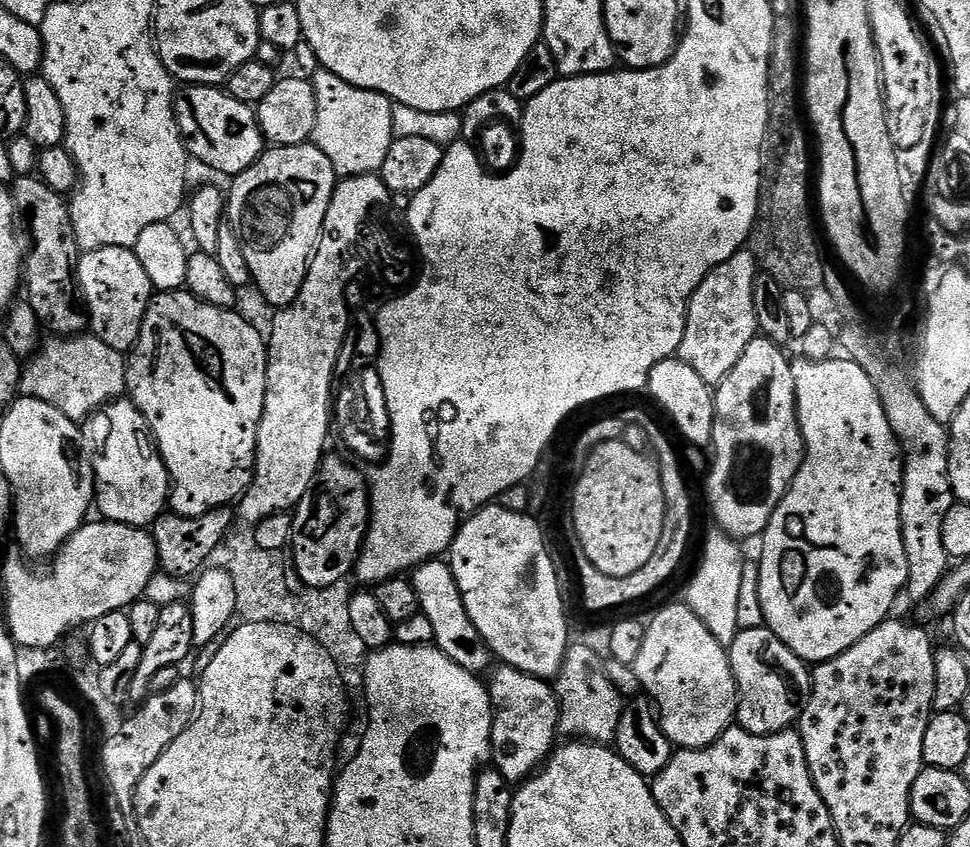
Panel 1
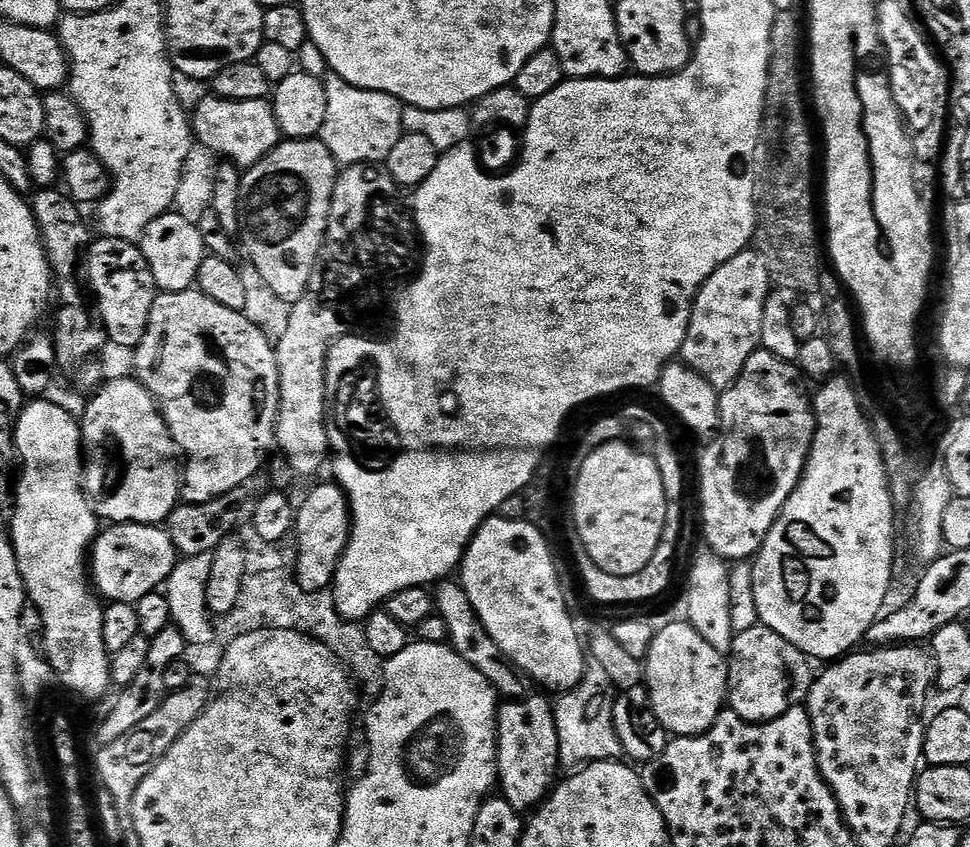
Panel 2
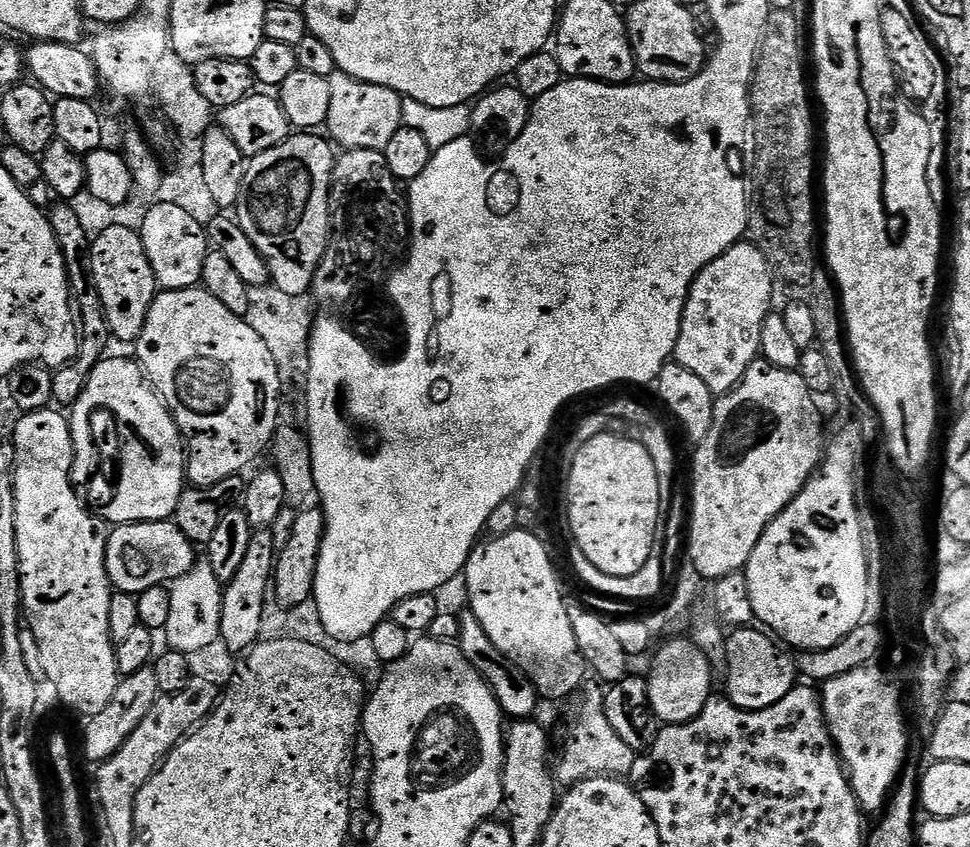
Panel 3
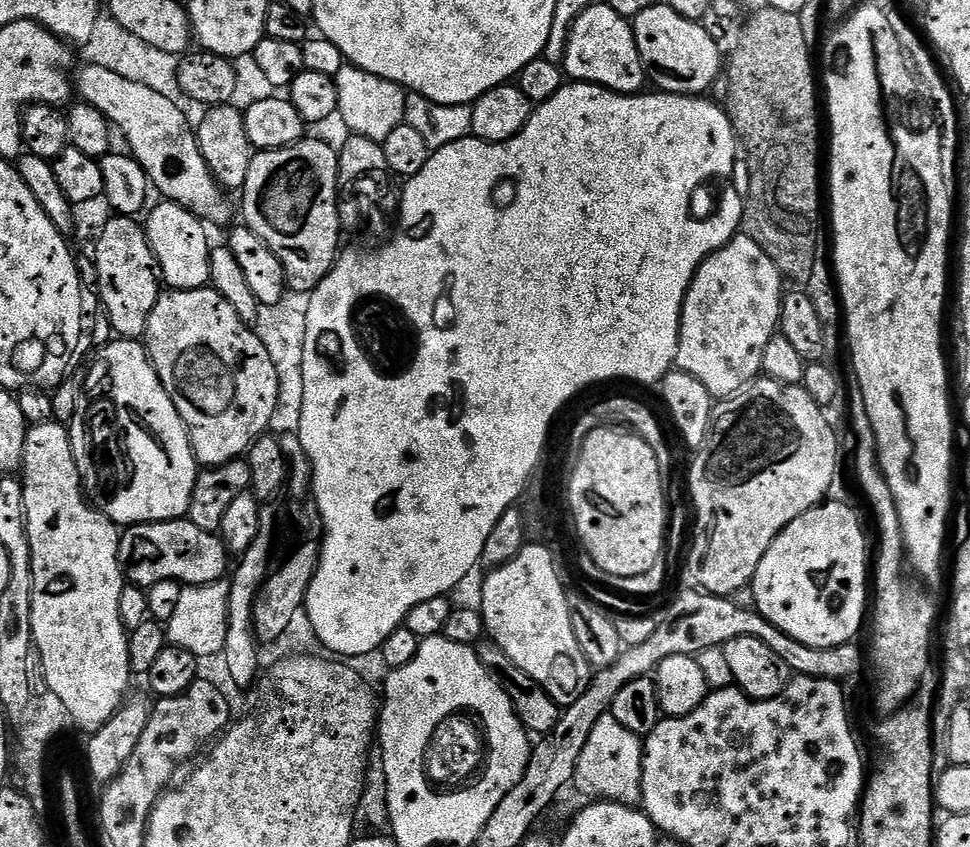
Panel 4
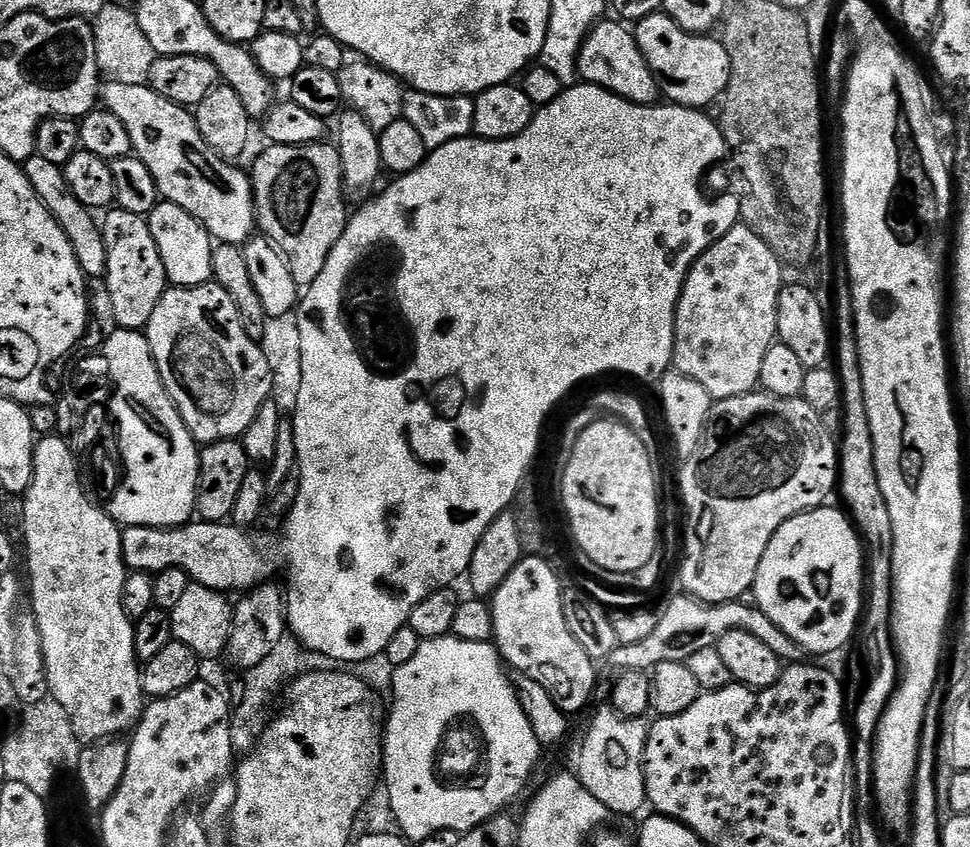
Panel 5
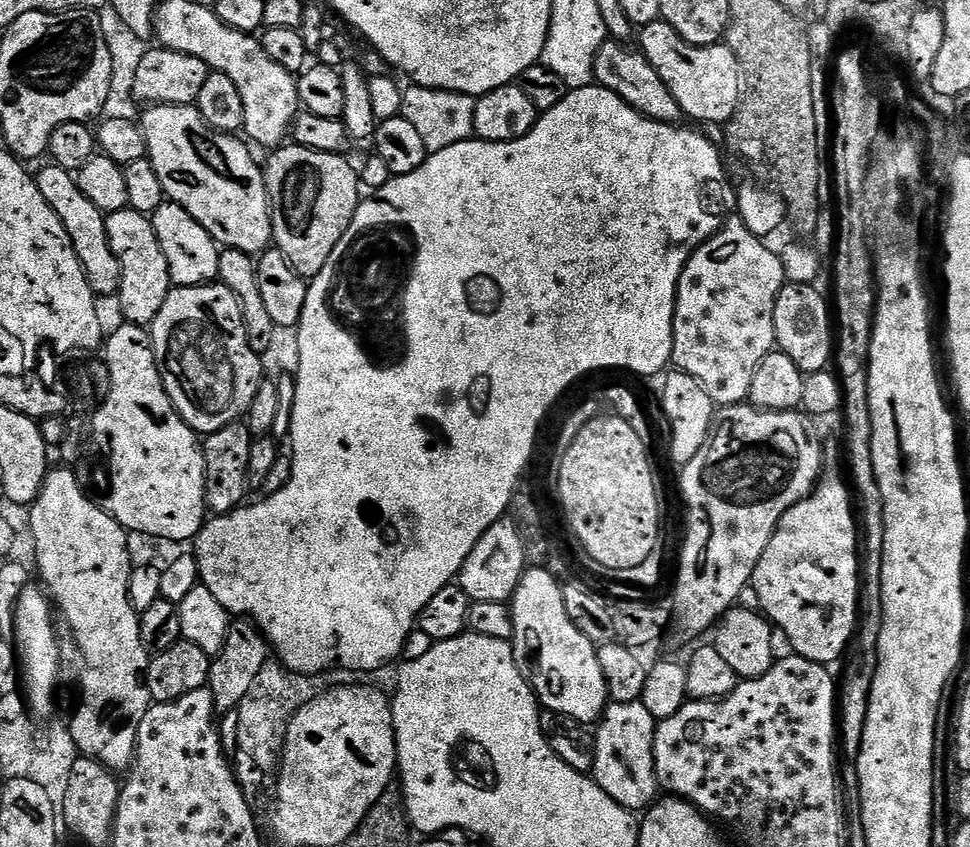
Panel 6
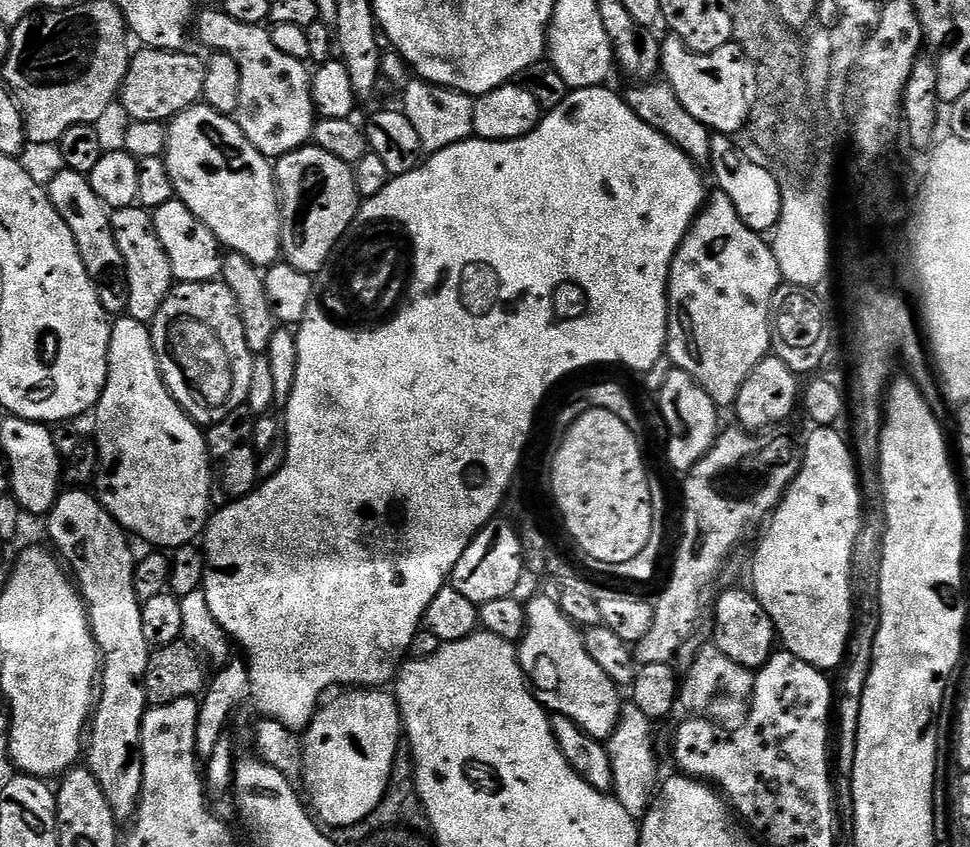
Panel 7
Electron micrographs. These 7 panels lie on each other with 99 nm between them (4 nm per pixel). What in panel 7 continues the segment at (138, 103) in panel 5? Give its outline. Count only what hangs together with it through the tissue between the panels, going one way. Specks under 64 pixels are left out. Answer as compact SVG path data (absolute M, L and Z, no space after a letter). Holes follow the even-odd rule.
M203 102L178 113L167 125L162 159L175 199L182 201L228 252L242 254L258 266L274 264L281 259L281 199L276 190L273 161L255 148L231 115L214 110Z

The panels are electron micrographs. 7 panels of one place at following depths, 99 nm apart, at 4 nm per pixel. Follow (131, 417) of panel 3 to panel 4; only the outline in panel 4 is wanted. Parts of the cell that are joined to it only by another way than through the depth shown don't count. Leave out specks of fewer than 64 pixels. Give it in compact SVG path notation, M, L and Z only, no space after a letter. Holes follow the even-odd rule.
M113 339L103 345L102 359L112 363L112 380L116 383L124 428L128 428L128 452L136 464L136 480L128 492L120 492L120 500L112 504L112 523L117 526L159 524L161 520L187 517L190 494L198 475L192 439L182 422L166 386L156 373L148 349L140 340Z

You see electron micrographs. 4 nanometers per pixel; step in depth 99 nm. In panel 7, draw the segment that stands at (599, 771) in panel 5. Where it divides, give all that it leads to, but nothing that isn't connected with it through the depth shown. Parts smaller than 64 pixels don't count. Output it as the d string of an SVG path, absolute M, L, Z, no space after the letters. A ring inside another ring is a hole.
M628 702L621 707L618 726L612 737L606 741L610 766L614 770L612 792L616 801L626 809L626 814L637 818L643 817L652 807L658 791L658 781L661 779L660 768L656 765L656 740L652 737L652 728L653 720L642 714L636 704Z

